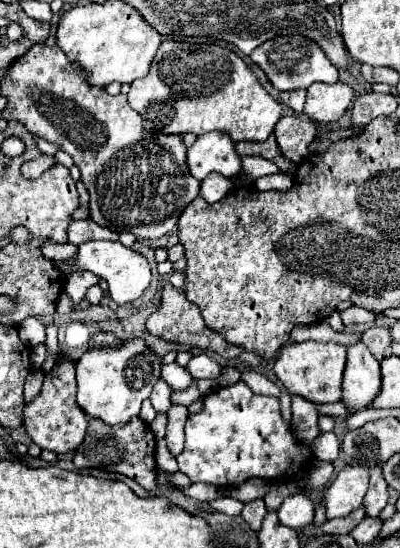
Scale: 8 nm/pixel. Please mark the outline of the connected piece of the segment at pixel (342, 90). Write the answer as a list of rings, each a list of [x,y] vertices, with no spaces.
[[[337,81],[337,83],[315,83],[307,89],[305,101],[305,115],[315,121],[333,123],[343,117],[353,101],[351,85]]]

